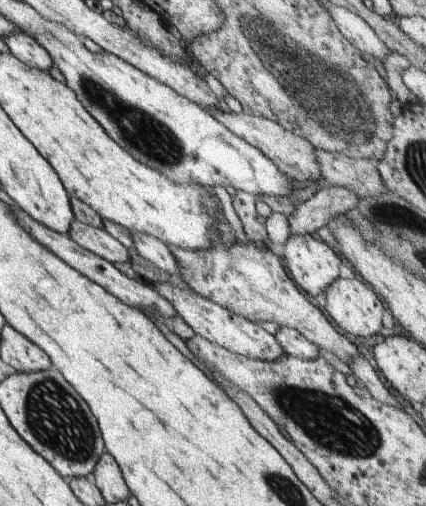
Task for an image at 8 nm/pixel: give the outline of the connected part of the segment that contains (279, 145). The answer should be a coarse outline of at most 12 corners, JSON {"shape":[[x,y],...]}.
{"shape":[[211,113],[285,176],[323,179],[306,138],[260,114]]}

